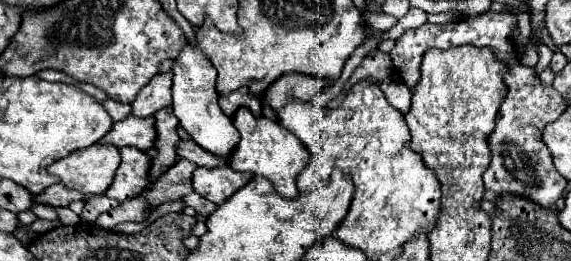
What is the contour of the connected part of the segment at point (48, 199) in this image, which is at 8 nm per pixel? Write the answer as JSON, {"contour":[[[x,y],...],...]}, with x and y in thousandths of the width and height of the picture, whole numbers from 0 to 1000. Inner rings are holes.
{"contour":[[[95,705],[95,713],[81,720],[70,751],[63,743],[63,751],[56,751],[56,759],[60,759],[60,774],[67,774],[67,782],[84,782],[84,789],[102,797],[102,789],[119,789],[119,782],[130,774],[130,766],[144,766],[147,743],[137,736],[137,728],[119,728],[112,705]]]}

